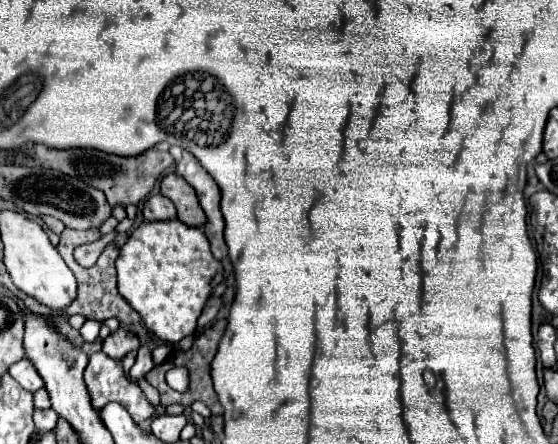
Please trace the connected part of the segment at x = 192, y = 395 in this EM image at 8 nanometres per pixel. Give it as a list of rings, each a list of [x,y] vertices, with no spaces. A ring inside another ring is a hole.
[[[226,319],[214,321],[210,329],[206,329],[202,335],[198,335],[198,337],[194,339],[190,351],[186,351],[186,353],[174,351],[174,353],[166,359],[166,363],[156,365],[152,371],[148,371],[148,373],[144,375],[144,379],[146,379],[152,387],[156,387],[156,389],[160,391],[160,397],[162,397],[162,405],[164,405],[164,407],[168,407],[168,405],[172,405],[172,403],[180,403],[180,405],[184,405],[184,407],[190,407],[194,401],[202,401],[202,403],[206,403],[206,405],[210,407],[212,415],[222,415],[222,413],[224,413],[224,409],[222,409],[222,405],[220,405],[220,401],[218,401],[218,397],[216,397],[216,391],[214,391],[214,387],[212,387],[212,377],[210,377],[210,363],[212,363],[212,359],[214,359],[214,355],[216,355],[216,351],[218,351],[218,343],[220,343],[220,339],[222,339],[222,335],[224,335],[224,329],[226,329]],[[174,365],[184,365],[184,367],[188,367],[188,371],[190,371],[190,389],[188,389],[188,393],[178,393],[178,391],[170,389],[170,387],[166,385],[164,375],[166,375],[166,371],[168,371],[170,367],[174,367]]]

